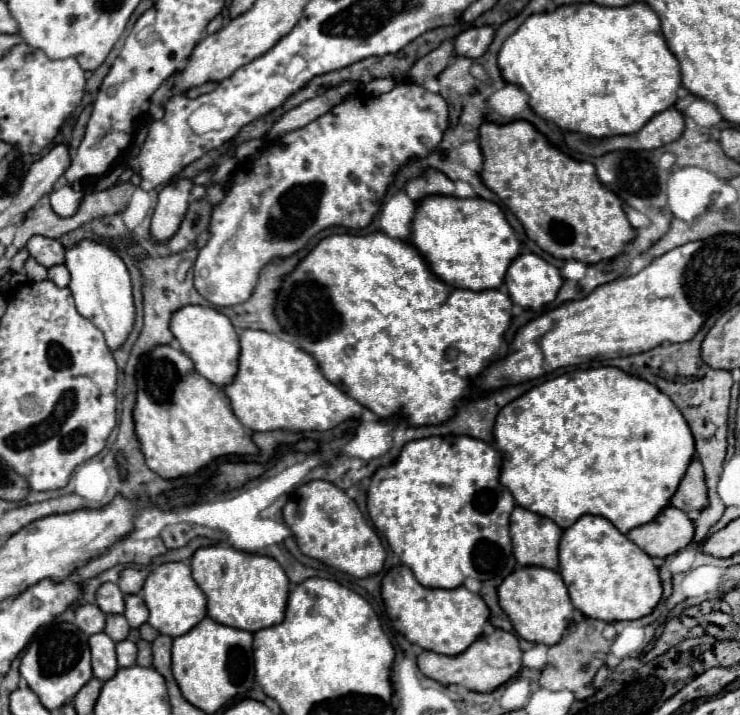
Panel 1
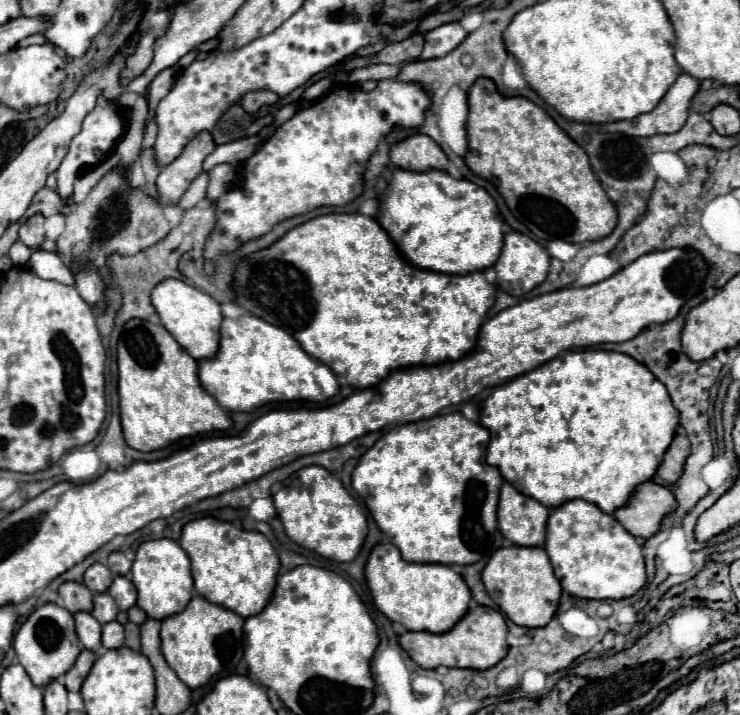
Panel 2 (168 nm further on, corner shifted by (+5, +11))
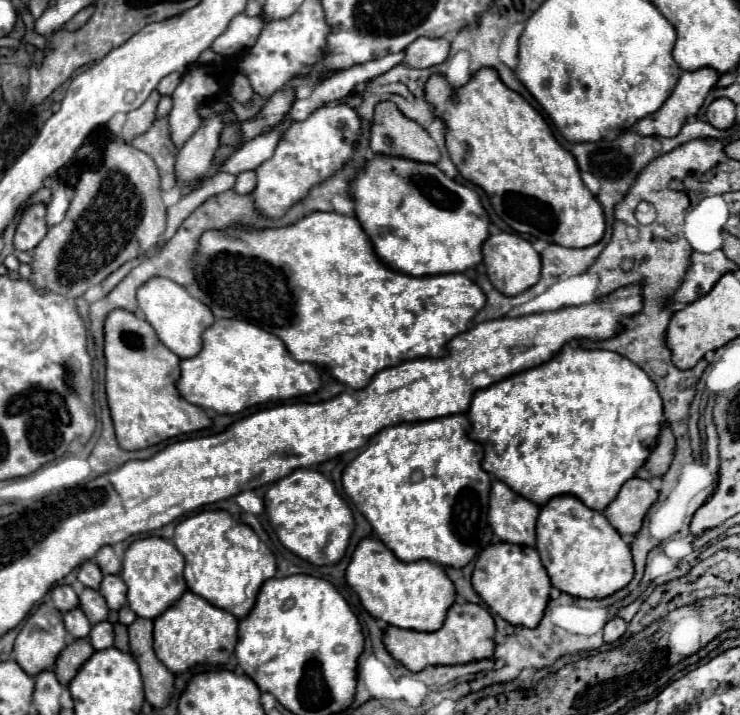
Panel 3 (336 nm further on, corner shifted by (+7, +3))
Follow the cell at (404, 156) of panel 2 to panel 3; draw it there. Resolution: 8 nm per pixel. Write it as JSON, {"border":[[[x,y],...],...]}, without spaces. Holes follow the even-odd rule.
{"border":[[[383,100],[375,106],[369,146],[375,154],[391,154],[391,156],[401,156],[401,158],[411,158],[417,162],[429,162],[429,164],[437,164],[439,156],[441,156],[435,140],[427,134],[427,130],[423,126],[419,126],[415,120],[407,118],[397,108],[397,104],[389,102],[389,100]]]}

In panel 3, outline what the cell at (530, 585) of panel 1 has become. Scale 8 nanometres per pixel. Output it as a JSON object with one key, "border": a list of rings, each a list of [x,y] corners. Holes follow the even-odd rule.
{"border":[[[507,542],[489,544],[487,548],[483,548],[483,552],[475,562],[471,582],[473,590],[481,596],[481,600],[513,626],[535,628],[549,602],[551,582],[539,560],[537,550],[531,546],[519,546]]]}

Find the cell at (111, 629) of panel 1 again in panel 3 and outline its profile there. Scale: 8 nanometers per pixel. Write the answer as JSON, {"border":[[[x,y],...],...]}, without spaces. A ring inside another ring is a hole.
{"border":[[[85,588],[81,594],[79,594],[79,606],[81,610],[85,612],[85,616],[89,618],[91,624],[97,624],[97,622],[103,622],[107,620],[107,604],[103,600],[103,596],[93,590],[93,588]]]}

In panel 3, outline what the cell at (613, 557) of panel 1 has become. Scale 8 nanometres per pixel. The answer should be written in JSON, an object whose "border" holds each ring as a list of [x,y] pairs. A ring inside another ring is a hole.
{"border":[[[555,496],[537,518],[537,552],[551,578],[551,584],[577,598],[605,598],[629,584],[633,578],[630,544],[632,535],[615,532],[607,518],[587,508],[575,496]]]}

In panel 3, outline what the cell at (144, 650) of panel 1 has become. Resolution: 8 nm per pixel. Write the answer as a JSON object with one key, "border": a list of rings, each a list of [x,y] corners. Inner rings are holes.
{"border":[[[115,624],[115,648],[119,648],[121,652],[129,652],[129,644],[127,644],[127,626],[123,624]]]}

